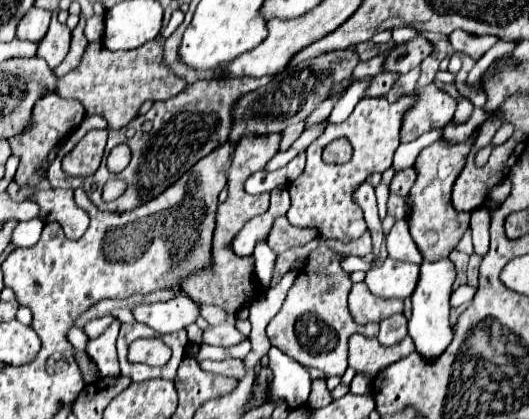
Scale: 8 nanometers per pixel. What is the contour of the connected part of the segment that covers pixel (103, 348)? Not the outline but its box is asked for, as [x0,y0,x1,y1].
[88,323,120,377]

